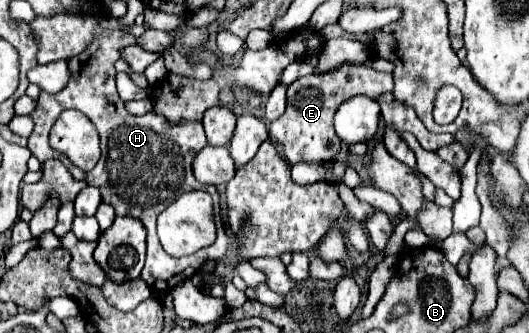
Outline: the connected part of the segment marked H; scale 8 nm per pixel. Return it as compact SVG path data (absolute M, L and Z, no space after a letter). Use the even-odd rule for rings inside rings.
M104 30L102 34L98 34L92 40L88 54L82 54L82 58L80 56L70 58L68 60L68 68L70 68L68 84L56 94L48 94L42 90L38 96L38 108L32 112L32 120L36 126L28 138L28 148L40 162L56 158L68 168L68 172L76 180L86 178L86 182L90 186L100 188L102 202L114 206L116 216L132 216L144 224L144 228L148 232L148 254L146 254L146 266L144 266L140 278L152 290L168 292L178 282L192 278L206 260L220 260L226 254L228 246L232 244L232 238L228 234L216 236L216 242L212 246L202 248L196 254L190 254L186 258L172 258L160 246L160 240L156 236L156 218L170 202L174 202L178 196L182 196L182 192L196 190L196 178L192 174L192 160L194 160L196 150L204 148L208 142L206 142L204 128L200 122L176 122L174 124L174 122L168 122L164 116L156 116L152 112L144 114L144 116L128 114L126 104L120 100L120 96L116 92L114 64L120 58L120 50L124 46L134 46L134 42L136 42L136 38L132 34L128 34L126 30ZM68 108L76 108L76 110L84 112L100 134L102 156L100 156L96 168L90 172L78 170L72 162L68 162L68 158L64 154L56 152L48 144L48 134L50 134L50 128L52 128L56 116L60 116Z

